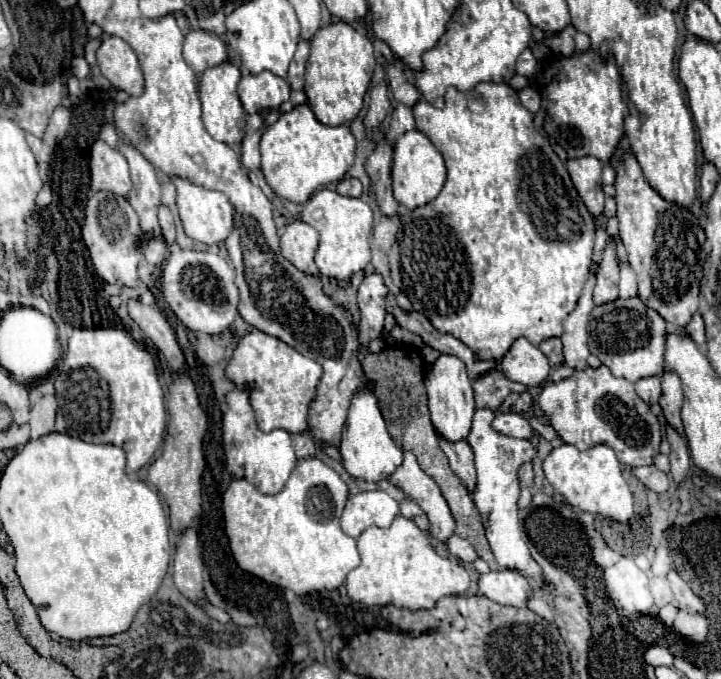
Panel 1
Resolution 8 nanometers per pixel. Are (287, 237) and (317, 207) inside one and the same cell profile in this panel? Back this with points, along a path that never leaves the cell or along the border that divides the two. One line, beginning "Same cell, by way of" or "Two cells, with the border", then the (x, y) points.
Two cells, with the border (299, 218), (313, 226), (319, 233), (320, 242), (314, 261), (321, 273), (321, 277)

